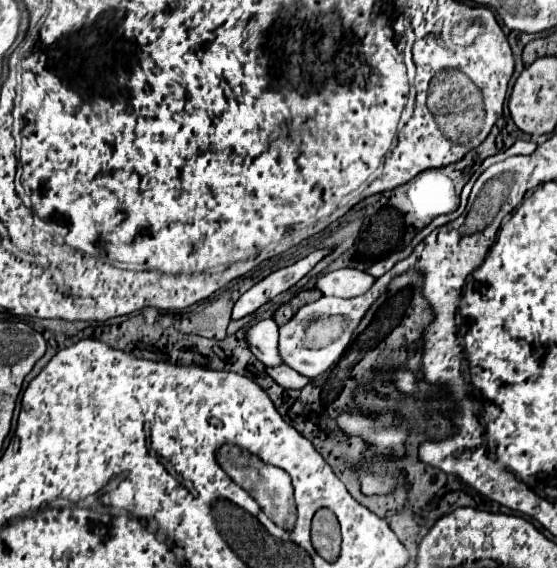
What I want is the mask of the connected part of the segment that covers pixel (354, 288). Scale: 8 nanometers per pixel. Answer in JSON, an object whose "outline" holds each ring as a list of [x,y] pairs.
{"outline":[[[338,269],[332,273],[320,275],[316,281],[316,287],[324,295],[332,295],[332,297],[358,297],[358,295],[364,295],[374,285],[374,281],[376,279],[366,271]]]}

